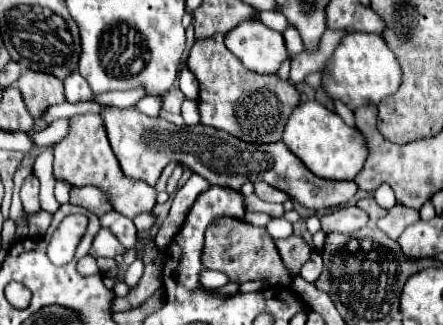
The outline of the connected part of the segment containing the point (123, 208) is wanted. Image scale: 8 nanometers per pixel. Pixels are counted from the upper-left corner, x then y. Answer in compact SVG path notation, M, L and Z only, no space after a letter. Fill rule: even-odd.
M96 113L74 115L70 119L68 135L54 145L54 177L74 187L98 187L102 193L108 195L112 207L130 219L138 213L152 211L152 207L156 205L156 189L152 185L138 179L130 179L122 173L118 159L110 149L102 117Z

